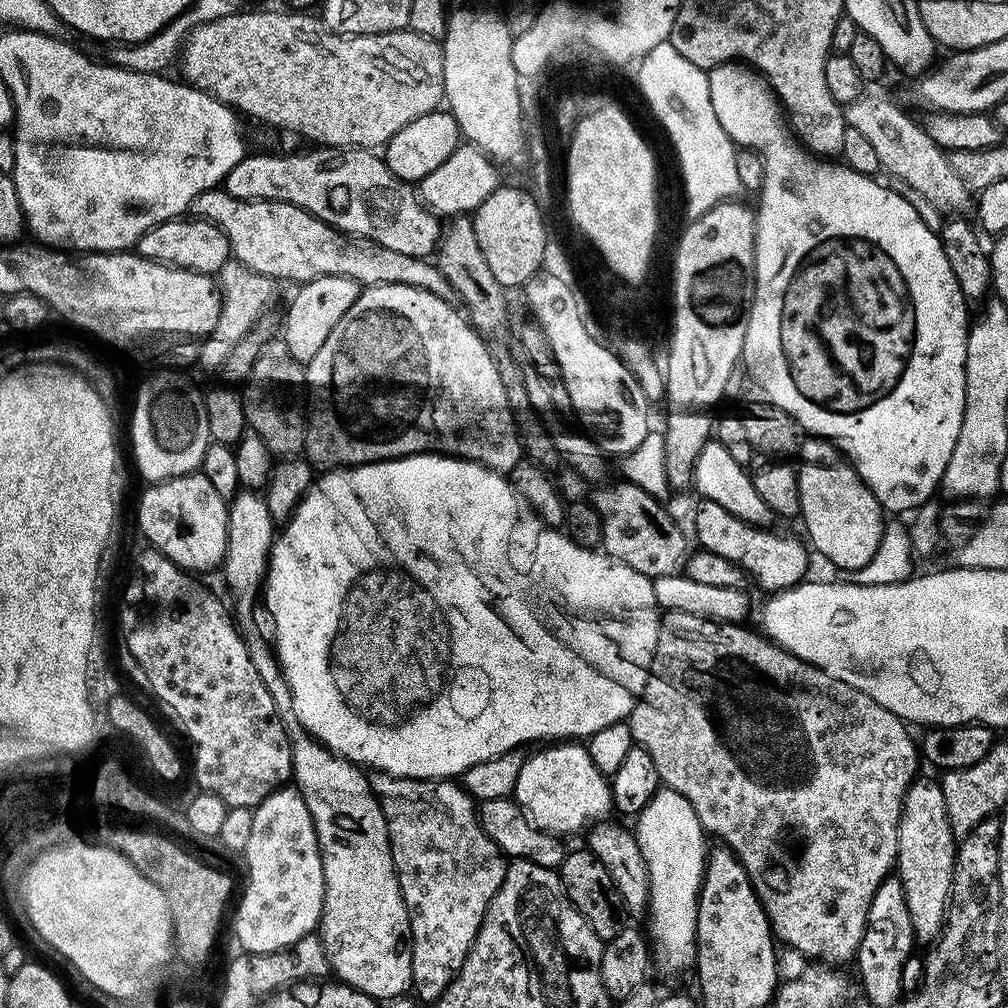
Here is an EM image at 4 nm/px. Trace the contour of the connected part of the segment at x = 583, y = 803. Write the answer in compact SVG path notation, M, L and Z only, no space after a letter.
M556 742L541 748L541 752L525 759L512 791L516 804L531 824L544 832L583 833L613 811L609 777L600 773L583 743Z

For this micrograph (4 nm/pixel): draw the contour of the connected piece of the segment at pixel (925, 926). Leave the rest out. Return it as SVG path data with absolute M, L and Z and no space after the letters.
M939 779L913 780L904 794L900 811L896 868L906 894L906 906L910 910L910 922L917 941L935 941L944 928L957 847L958 838L948 821L946 798Z

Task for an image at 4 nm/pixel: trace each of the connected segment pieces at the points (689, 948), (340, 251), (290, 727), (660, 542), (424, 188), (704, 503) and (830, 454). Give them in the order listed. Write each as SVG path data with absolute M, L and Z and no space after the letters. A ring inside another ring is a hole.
M661 786L635 817L634 835L648 867L647 935L654 964L664 972L684 972L696 958L696 923L700 887L704 881L704 861L710 851L704 845L706 833L694 814L694 806L678 794Z
M217 186L198 194L190 205L190 212L195 219L214 222L214 226L224 231L235 260L277 282L345 276L354 278L362 286L401 284L418 286L422 290L430 290L430 294L445 298L453 295L442 270L431 259L398 254L398 250L386 250L386 246L375 244L373 240L339 232L305 208L290 202L243 200L234 198L223 187Z
M260 644L250 648L254 670L266 682L270 698L284 721L288 737L292 743L292 780L294 787L306 798L306 810L314 818L314 830L318 834L318 846L322 854L322 872L326 878L324 910L320 919L318 935L326 950L329 969L336 972L335 979L341 984L357 988L362 994L371 996L377 1002L391 1002L403 997L412 986L412 946L410 922L402 890L398 886L398 874L394 870L394 858L390 850L388 823L380 809L380 803L372 792L365 769L358 764L351 764L340 756L335 756L329 748L318 740L312 739L310 733L300 724L293 711L290 686L280 669L280 662L271 651Z
M627 482L608 483L593 487L590 495L590 503L602 518L603 551L649 578L677 575L685 567L690 547L675 518L660 505L662 503L657 497L642 487Z
M469 142L461 143L460 147L454 150L454 154L450 154L450 158L446 158L446 162L438 166L438 170L426 174L426 178L419 180L420 201L424 207L442 218L471 214L479 204L486 202L491 192L501 187L502 180L496 173L495 166L497 167L494 160L482 149Z
M701 499L699 503L696 508L696 536L700 539L699 547L714 554L722 554L722 558L742 566L753 585L765 588L765 593L775 594L785 588L793 588L807 577L804 575L808 572L809 549L803 539L800 541L792 536L779 536L776 532L768 532L772 530L767 527L747 524L734 514L722 510L718 502Z
M808 438L798 448L798 490L800 491L799 519L804 520L812 539L811 547L821 552L839 570L866 566L882 542L886 523L885 513L876 496L860 479L856 469L838 451L835 444L819 438ZM884 515L884 516L883 516Z

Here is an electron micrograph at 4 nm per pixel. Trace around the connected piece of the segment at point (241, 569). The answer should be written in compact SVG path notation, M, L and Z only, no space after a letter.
M241 490L228 501L228 537L226 538L226 554L222 561L222 573L232 596L236 599L236 608L242 615L248 616L252 607L258 604L262 592L264 577L268 571L268 555L272 553L272 542L278 535L277 521L272 519L263 495L256 490Z

